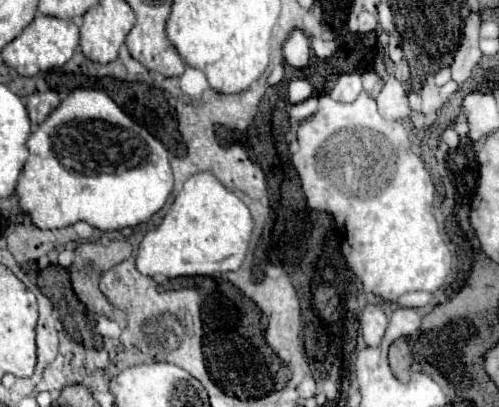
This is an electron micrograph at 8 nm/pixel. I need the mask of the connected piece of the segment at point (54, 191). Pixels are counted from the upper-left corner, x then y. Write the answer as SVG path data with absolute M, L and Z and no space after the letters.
M75 89L27 143L31 155L17 185L19 205L39 229L85 221L101 231L135 227L155 215L173 191L167 149L97 89Z

